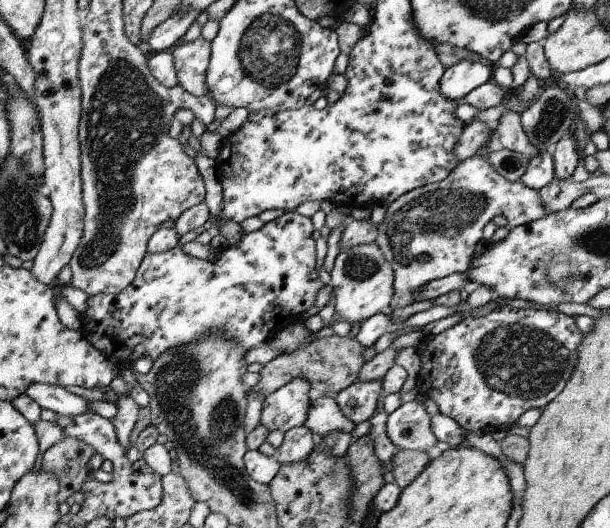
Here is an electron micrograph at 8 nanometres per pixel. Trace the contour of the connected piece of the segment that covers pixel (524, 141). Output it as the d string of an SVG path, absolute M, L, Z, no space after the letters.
M506 112L493 125L493 128L495 129L495 133L497 133L497 137L499 137L499 141L501 141L501 145L505 149L524 155L528 161L541 153L545 153L541 150L536 150L532 146L529 138L522 130L520 116L517 113Z

